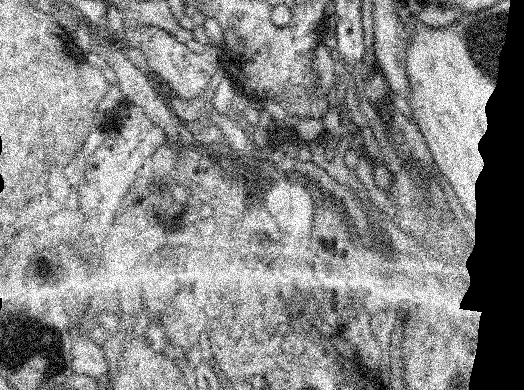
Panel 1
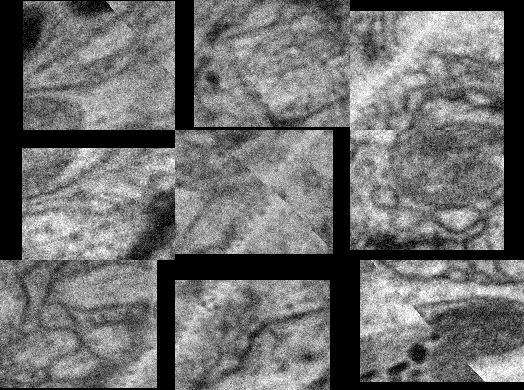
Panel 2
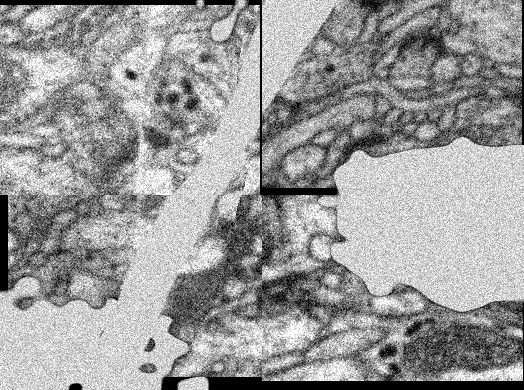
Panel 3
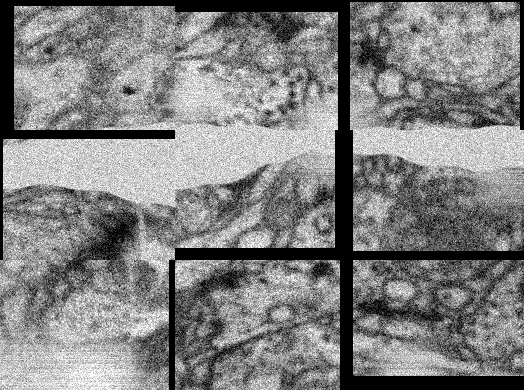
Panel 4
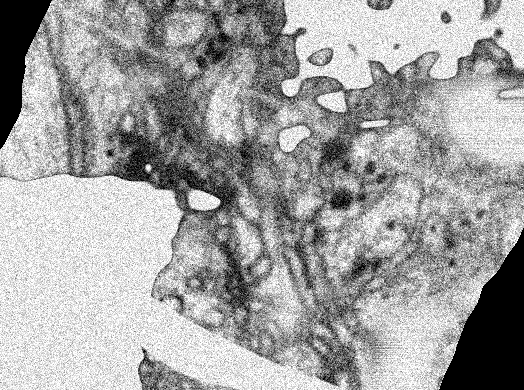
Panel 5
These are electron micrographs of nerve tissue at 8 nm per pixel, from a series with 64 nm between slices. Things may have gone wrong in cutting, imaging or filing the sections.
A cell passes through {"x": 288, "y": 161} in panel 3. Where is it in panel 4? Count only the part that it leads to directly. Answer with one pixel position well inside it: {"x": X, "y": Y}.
{"x": 260, "y": 241}

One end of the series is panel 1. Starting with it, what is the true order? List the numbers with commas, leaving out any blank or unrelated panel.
1, 5, 3, 4, 2

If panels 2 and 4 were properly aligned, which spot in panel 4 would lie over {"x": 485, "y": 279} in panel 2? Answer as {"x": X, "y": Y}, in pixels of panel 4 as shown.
{"x": 449, "y": 353}

